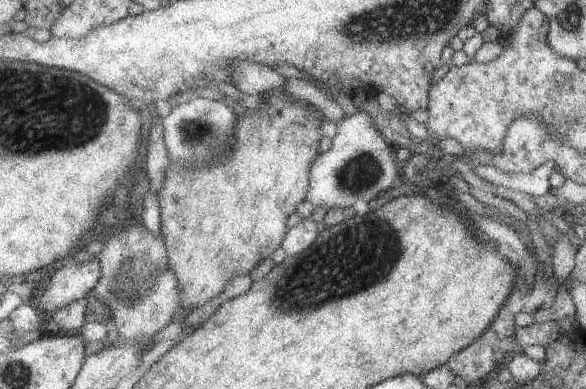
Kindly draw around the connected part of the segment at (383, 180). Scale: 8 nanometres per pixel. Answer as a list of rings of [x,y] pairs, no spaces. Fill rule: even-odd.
[[[358,111],[335,123],[338,126],[338,132],[333,137],[331,149],[320,153],[312,162],[310,188],[305,200],[310,201],[314,207],[324,206],[331,209],[353,207],[356,200],[364,200],[368,203],[374,198],[380,198],[386,190],[391,188],[392,182],[400,174],[401,164],[395,158],[395,147],[386,139],[384,131],[375,124],[372,116],[364,111]]]

